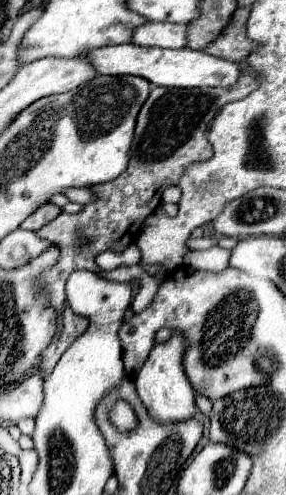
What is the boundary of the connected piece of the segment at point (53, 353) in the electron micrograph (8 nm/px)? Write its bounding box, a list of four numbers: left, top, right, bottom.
[37,63,261,375]

